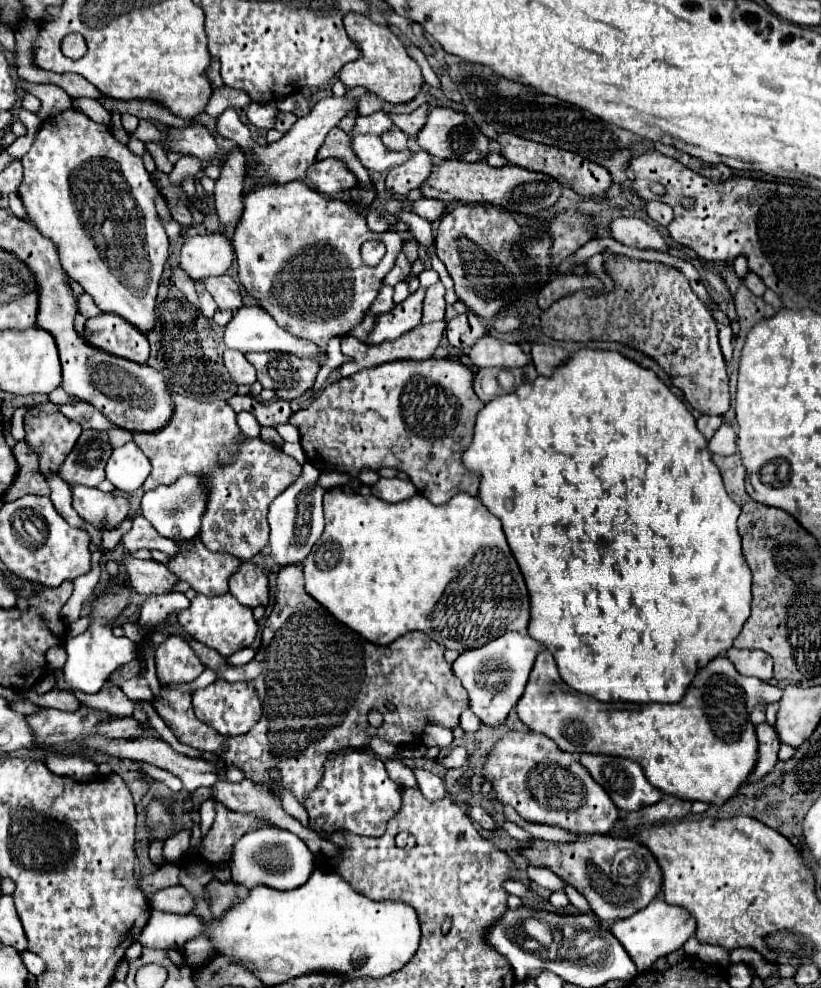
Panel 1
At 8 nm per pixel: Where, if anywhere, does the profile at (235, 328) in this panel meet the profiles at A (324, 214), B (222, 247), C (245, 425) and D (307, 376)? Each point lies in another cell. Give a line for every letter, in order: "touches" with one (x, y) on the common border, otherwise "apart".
A: touches (288, 331)
B: apart
C: apart
D: touches (286, 351)

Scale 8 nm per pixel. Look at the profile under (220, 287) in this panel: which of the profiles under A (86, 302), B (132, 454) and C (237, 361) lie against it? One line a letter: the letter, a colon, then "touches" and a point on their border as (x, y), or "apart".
A: apart
B: apart
C: apart

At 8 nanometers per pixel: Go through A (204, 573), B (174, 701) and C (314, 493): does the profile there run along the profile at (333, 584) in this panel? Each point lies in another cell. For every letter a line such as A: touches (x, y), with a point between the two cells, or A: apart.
A: apart
B: touches (356, 631)
C: touches (323, 528)

